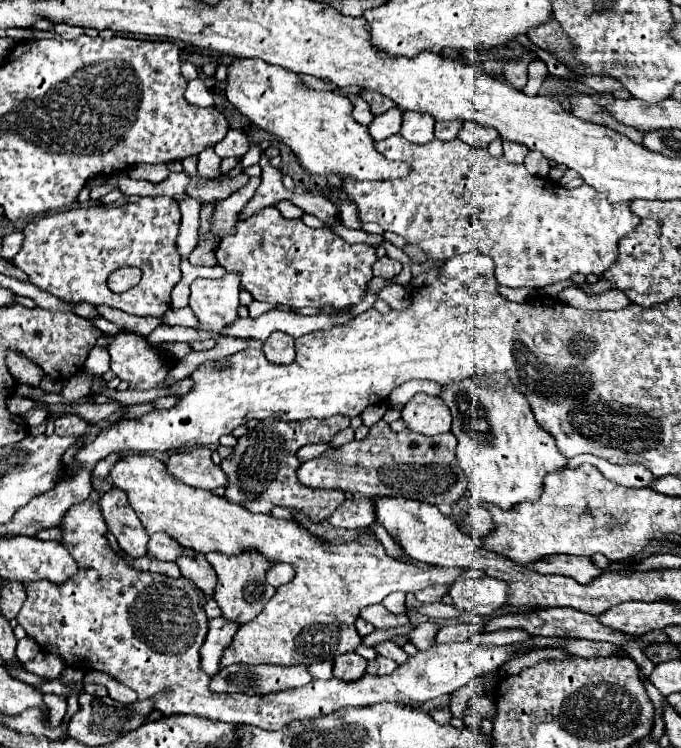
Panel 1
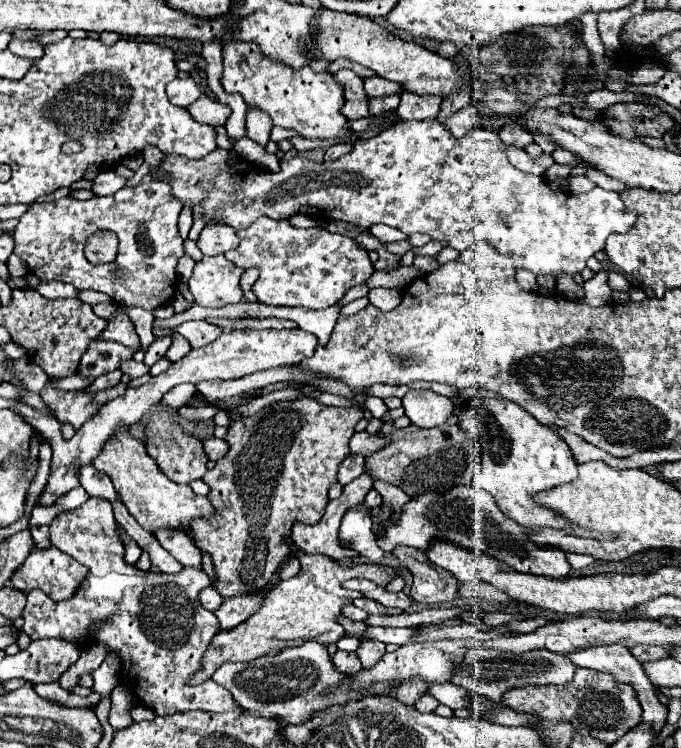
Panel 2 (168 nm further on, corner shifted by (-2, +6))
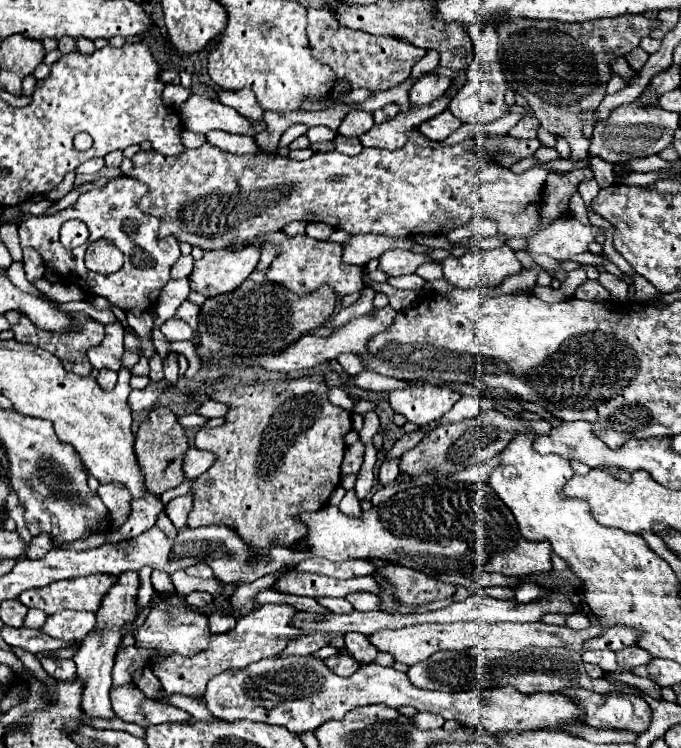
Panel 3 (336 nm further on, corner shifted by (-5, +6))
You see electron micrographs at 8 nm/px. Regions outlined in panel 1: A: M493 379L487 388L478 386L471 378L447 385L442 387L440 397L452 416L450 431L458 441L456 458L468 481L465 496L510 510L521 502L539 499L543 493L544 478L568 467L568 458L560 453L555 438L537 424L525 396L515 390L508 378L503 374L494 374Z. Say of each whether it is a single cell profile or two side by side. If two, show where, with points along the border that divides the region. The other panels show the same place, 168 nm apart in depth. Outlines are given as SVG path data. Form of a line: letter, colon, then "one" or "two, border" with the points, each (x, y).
A: one

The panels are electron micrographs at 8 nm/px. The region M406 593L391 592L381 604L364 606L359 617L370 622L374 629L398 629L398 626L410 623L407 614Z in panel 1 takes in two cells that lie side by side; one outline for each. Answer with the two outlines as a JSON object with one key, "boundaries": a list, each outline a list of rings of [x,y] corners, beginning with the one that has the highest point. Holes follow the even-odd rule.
{"boundaries":[[[[391,592],[388,596],[385,597],[382,606],[385,606],[387,610],[393,612],[393,614],[407,614],[408,607],[406,605],[406,593],[401,592]]],[[[382,604],[364,606],[359,617],[370,622],[374,629],[398,629],[398,626],[410,623],[408,614],[393,614]]]]}

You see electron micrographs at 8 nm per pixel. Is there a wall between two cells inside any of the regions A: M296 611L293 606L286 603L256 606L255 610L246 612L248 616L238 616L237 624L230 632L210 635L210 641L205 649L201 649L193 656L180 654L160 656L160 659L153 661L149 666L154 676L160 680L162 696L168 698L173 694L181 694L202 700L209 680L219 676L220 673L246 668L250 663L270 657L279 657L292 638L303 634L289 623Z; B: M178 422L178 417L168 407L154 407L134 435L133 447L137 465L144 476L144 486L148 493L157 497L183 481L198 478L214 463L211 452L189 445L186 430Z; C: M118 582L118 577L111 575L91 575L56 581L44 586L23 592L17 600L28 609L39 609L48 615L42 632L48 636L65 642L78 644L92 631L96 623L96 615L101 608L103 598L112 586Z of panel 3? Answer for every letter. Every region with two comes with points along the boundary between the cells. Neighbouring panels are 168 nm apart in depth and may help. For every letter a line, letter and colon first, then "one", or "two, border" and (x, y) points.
A: one
B: two, border (189, 445), (182, 459), (184, 480)
C: two, border (94, 614), (90, 611), (63, 610), (48, 615)

